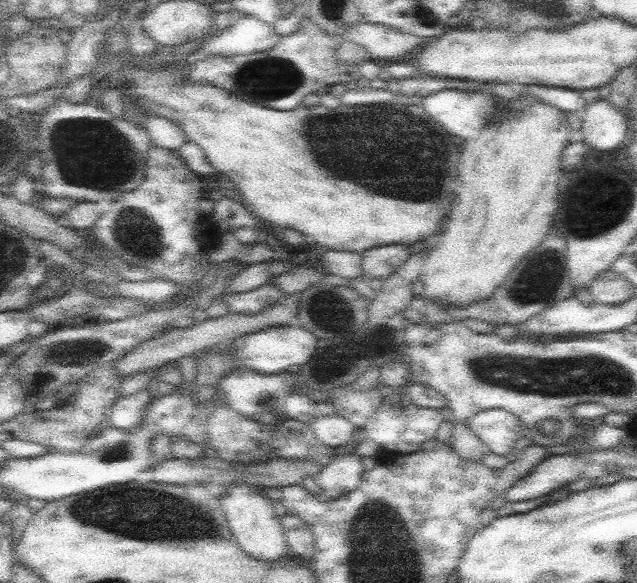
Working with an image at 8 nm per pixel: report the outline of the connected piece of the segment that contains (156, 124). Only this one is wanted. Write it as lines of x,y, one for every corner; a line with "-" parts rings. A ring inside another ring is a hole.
147,118
145,130
151,142
163,150
181,150
181,146
189,142
183,128
173,118

